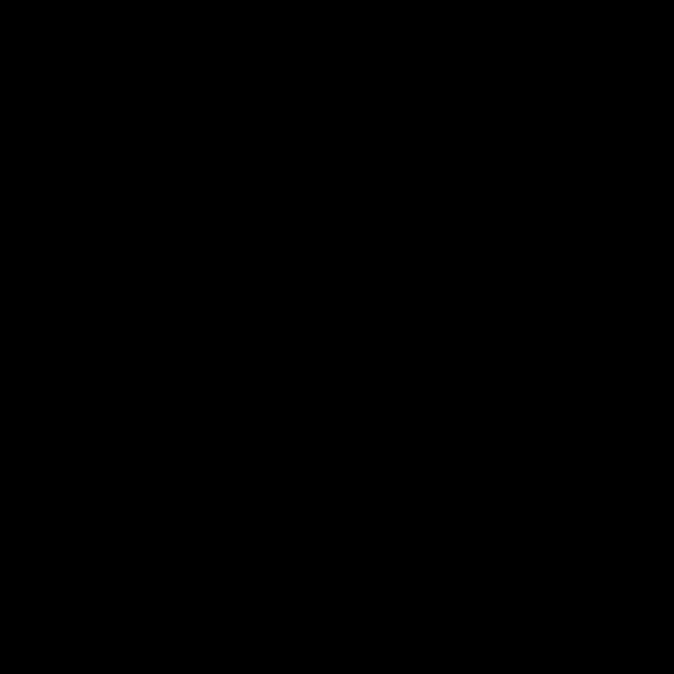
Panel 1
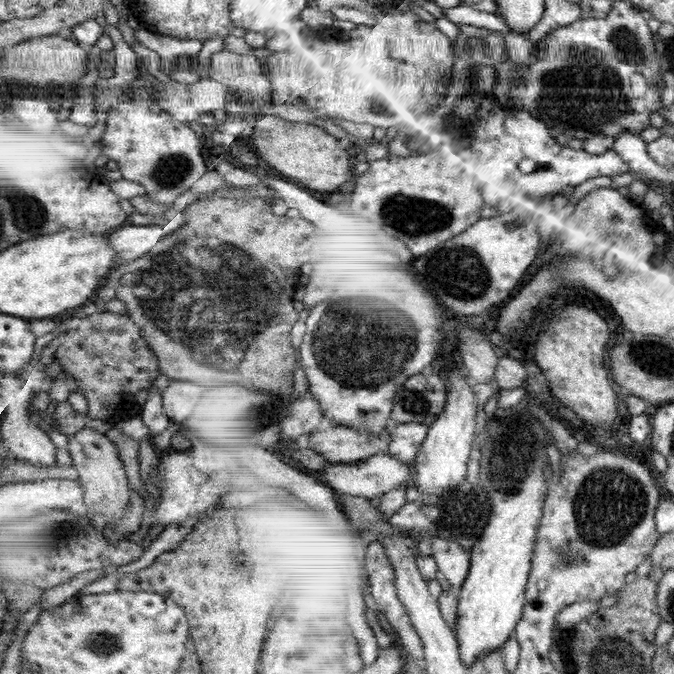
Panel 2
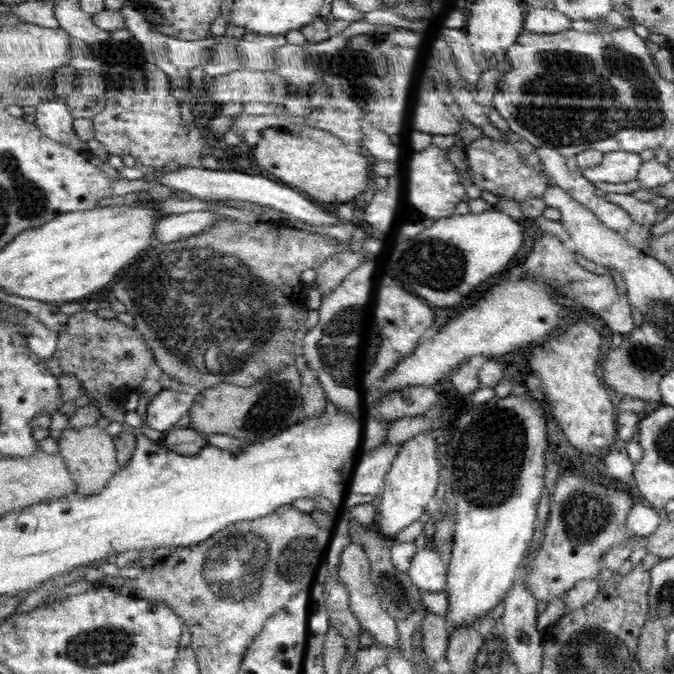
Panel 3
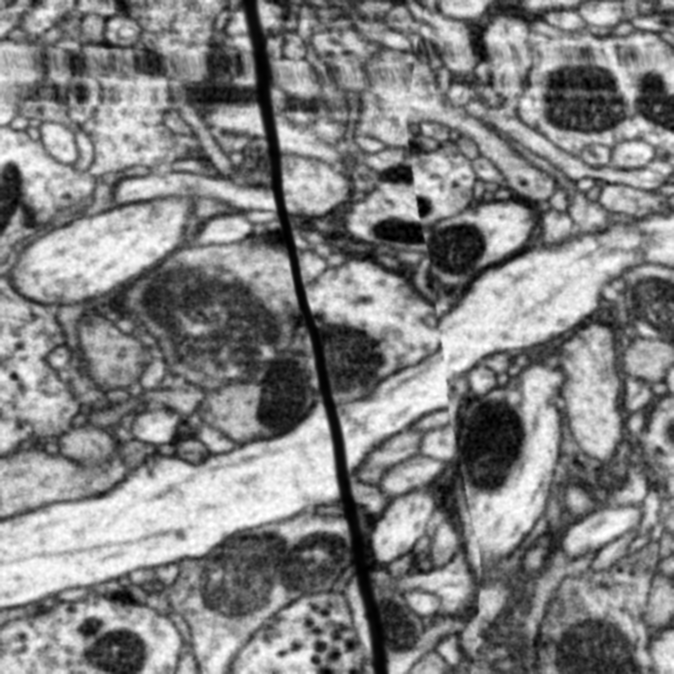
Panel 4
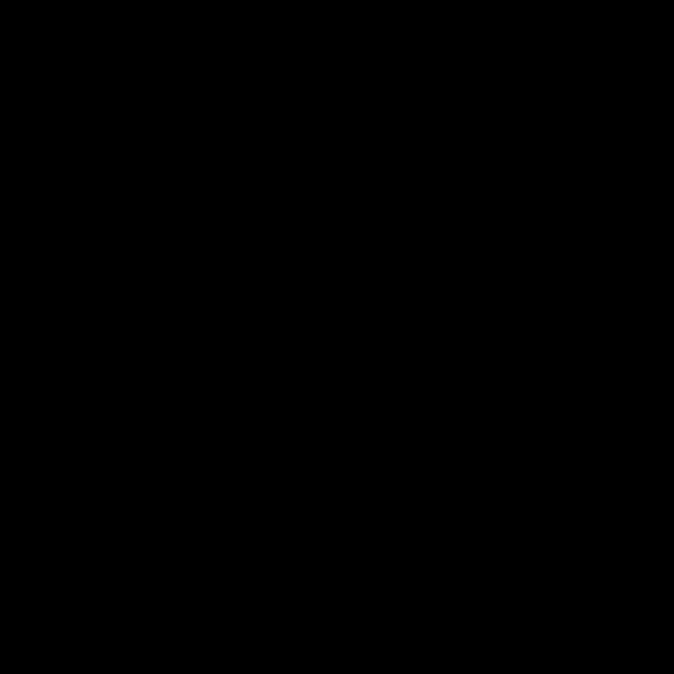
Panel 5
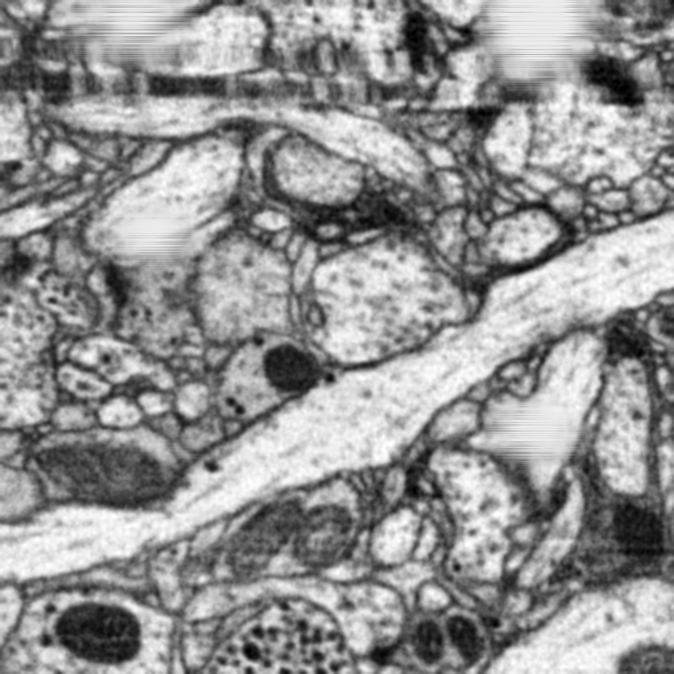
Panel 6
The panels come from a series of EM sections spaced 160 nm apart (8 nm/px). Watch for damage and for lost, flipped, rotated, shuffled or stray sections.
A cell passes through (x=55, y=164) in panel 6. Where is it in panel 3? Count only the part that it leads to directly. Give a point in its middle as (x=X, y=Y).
(x=55, y=117)

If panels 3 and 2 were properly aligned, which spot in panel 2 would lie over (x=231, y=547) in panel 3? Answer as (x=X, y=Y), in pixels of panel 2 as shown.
(x=236, y=541)

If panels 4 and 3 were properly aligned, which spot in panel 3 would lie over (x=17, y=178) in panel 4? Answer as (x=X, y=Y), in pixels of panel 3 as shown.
(x=17, y=167)

